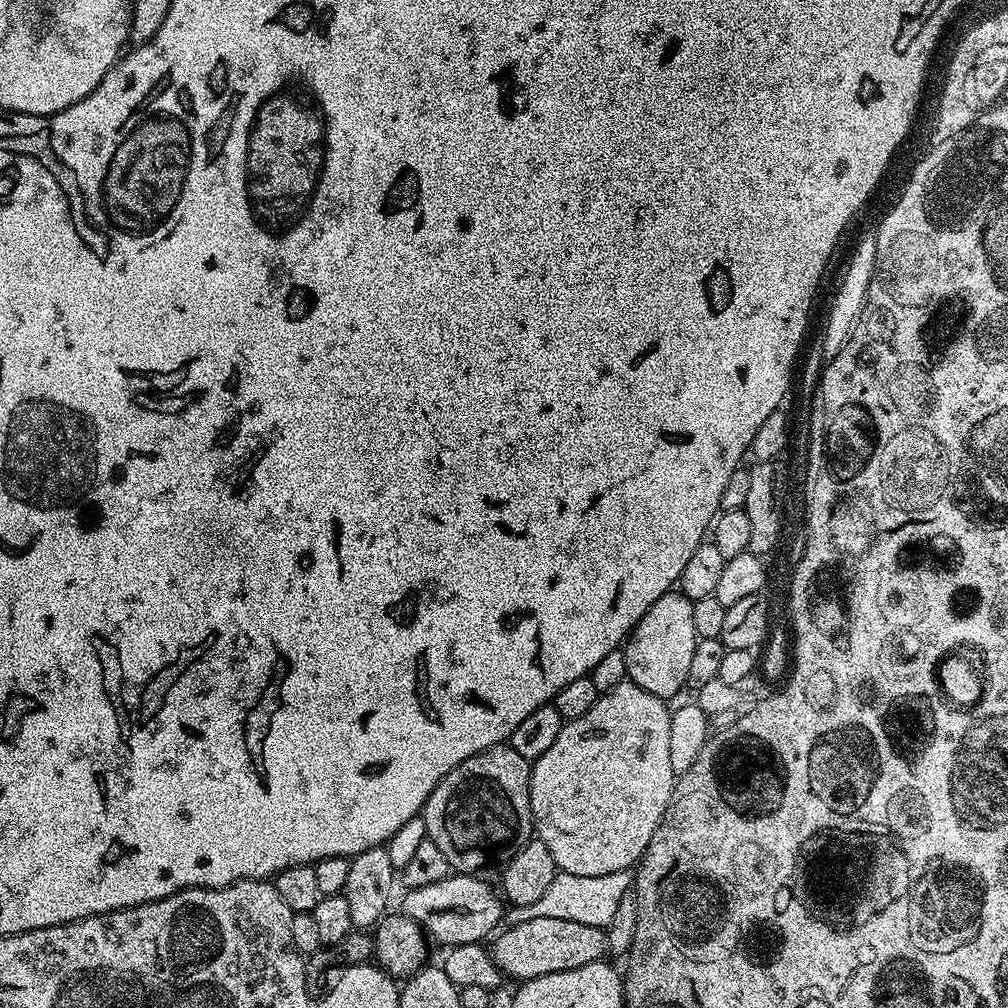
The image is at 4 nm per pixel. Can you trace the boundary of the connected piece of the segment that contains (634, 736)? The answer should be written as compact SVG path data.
M625 682L603 693L582 718L567 721L554 746L534 761L530 778L532 827L538 839L550 850L550 858L554 858L559 871L597 876L626 872L640 863L672 797L671 717L665 701L642 690L642 686Z

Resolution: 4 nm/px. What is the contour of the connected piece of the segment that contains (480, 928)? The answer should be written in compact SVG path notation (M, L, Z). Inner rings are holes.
M449 874L442 882L434 882L434 886L409 888L403 893L403 915L410 917L429 941L436 943L437 940L448 948L487 941L501 927L506 904L501 893L480 878L476 874Z

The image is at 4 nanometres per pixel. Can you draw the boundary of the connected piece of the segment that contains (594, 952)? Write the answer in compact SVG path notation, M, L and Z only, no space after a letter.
M530 918L530 922L506 928L491 941L490 951L492 961L500 967L501 973L505 977L513 976L516 982L542 978L542 974L558 974L558 970L578 970L578 966L590 966L590 962L604 960L608 952L608 933L605 929L586 926L582 922L566 922L566 918Z

